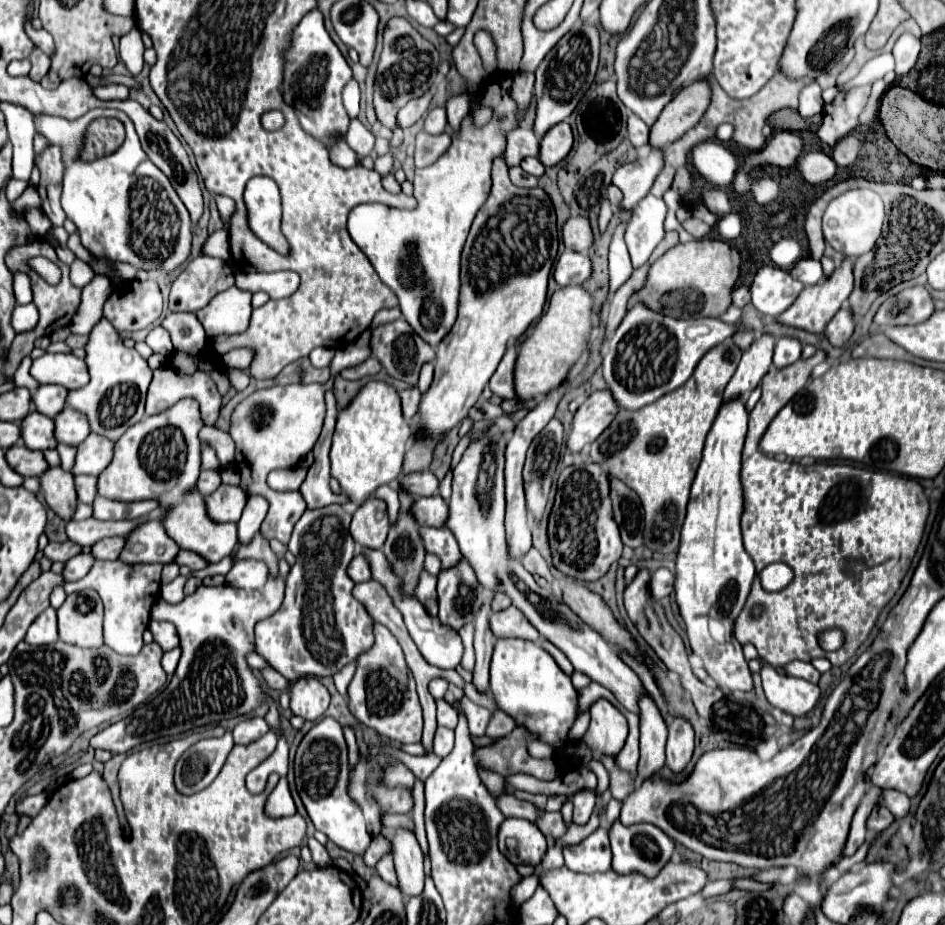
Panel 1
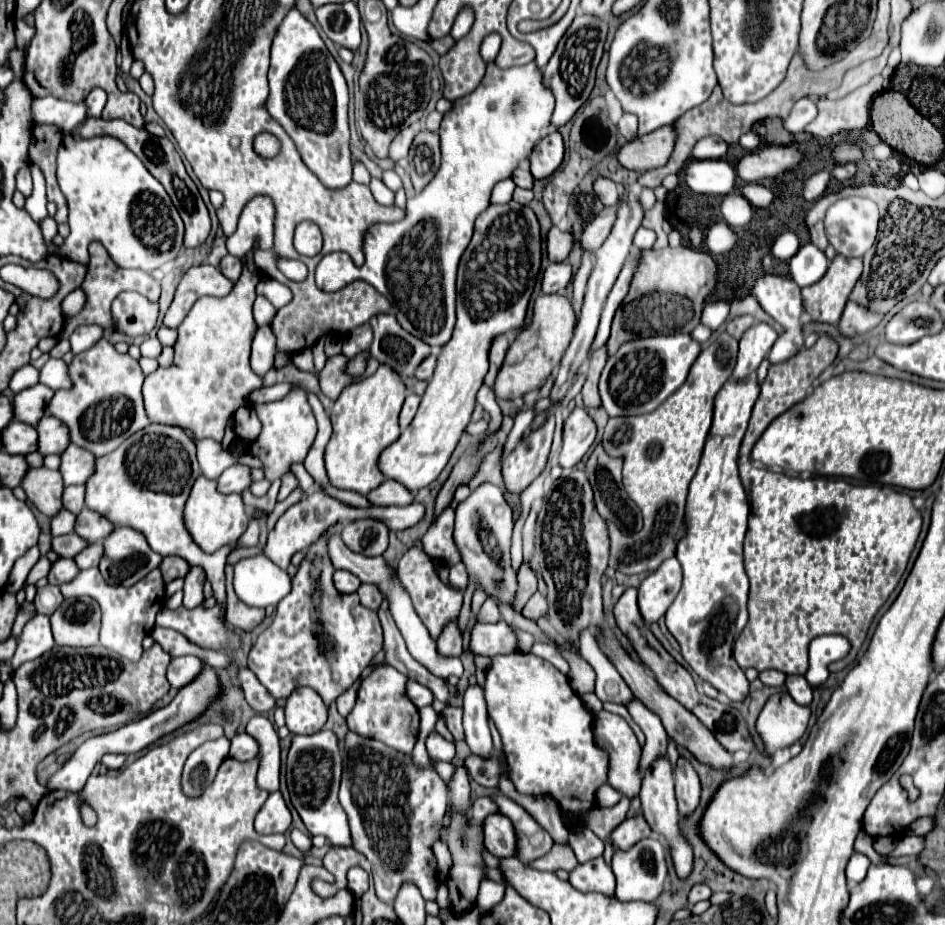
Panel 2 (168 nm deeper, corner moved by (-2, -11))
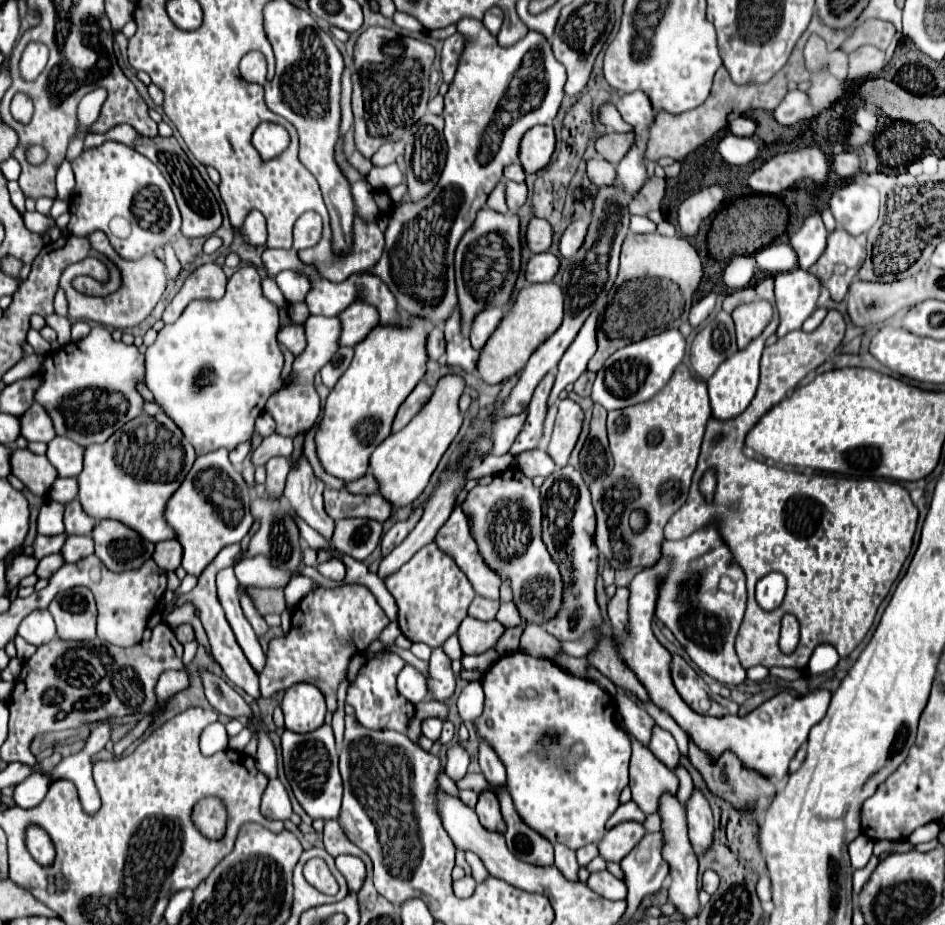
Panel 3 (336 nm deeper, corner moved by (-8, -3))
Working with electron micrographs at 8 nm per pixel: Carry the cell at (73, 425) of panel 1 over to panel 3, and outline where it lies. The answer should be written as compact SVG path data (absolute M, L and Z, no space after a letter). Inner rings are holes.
M32 404L30 412L26 412L26 416L22 416L20 420L22 420L22 436L28 442L48 444L50 440L54 440L56 436L54 422L40 404Z

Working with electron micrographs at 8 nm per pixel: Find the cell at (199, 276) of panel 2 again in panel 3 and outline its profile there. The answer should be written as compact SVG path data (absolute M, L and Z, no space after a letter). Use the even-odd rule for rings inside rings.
M202 264L198 266L186 280L180 292L164 310L162 320L166 324L176 322L184 308L196 298L222 298L226 292L226 274L218 264Z

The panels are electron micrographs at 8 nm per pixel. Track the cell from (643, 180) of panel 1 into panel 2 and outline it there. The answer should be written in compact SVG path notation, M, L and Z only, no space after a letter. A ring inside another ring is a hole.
M616 206L602 210L602 212L588 224L588 228L584 228L584 232L582 232L580 240L578 240L582 252L596 252L596 250L604 244L604 240L608 238L610 230L612 230L614 218L616 218Z

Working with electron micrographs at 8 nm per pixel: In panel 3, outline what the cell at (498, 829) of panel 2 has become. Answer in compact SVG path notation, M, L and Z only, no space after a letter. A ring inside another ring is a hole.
M484 792L480 794L478 798L478 804L476 804L476 814L480 818L480 824L492 832L500 832L504 834L506 832L506 822L502 818L502 812L500 812L500 804L498 804L498 798L492 794L492 792Z

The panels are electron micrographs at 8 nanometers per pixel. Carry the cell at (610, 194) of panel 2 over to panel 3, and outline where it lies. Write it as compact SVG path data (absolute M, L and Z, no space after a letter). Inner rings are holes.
M592 158L592 160L588 160L588 168L586 170L588 170L590 180L598 188L612 186L614 180L616 180L616 168L610 162L606 162L604 158Z

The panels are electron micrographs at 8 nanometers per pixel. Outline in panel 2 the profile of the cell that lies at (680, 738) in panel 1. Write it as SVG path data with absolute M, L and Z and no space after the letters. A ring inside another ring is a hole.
M680 758L678 766L674 770L674 778L676 778L678 810L680 810L680 814L684 818L688 818L688 816L692 816L692 812L700 804L700 792L702 792L702 788L700 788L698 774L690 766L690 762L686 762L684 758Z

